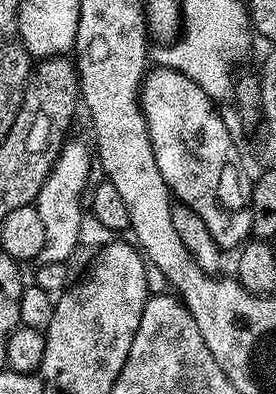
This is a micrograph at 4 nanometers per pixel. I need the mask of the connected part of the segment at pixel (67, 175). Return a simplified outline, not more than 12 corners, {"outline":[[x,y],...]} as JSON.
{"outline":[[65,140],[35,207],[39,260],[68,263],[80,245],[90,145]]}

